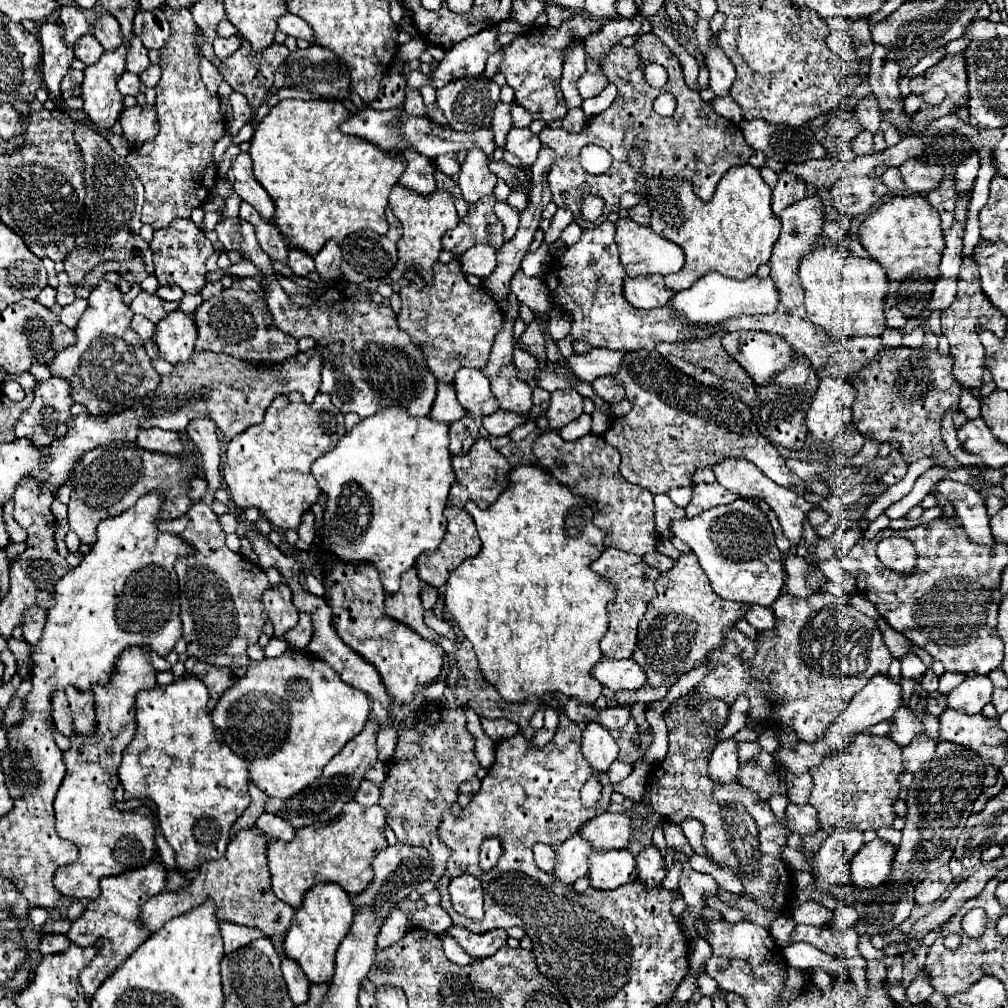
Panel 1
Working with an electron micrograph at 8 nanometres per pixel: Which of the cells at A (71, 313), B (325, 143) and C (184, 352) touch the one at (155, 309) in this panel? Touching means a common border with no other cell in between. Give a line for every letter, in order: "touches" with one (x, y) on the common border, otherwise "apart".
A: apart
B: apart
C: touches (166, 316)

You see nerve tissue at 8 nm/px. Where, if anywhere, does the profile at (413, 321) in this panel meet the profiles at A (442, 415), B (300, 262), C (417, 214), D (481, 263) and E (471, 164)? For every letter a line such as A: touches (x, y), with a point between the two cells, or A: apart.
A: touches (445, 382)
B: apart
C: touches (431, 273)
D: touches (461, 268)
E: apart

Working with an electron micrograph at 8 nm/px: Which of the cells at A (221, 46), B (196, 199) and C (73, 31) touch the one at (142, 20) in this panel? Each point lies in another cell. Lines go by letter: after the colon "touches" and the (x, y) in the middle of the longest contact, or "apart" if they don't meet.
A: apart
B: touches (168, 25)
C: apart

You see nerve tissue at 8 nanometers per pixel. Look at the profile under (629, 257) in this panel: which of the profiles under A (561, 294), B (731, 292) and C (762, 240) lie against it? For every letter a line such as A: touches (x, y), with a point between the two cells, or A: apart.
A: touches (618, 250)
B: apart
C: touches (674, 243)

